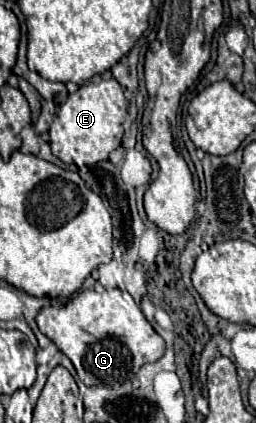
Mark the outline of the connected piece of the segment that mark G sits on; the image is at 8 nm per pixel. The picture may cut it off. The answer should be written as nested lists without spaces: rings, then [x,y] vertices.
[[[121,289],[81,291],[65,305],[41,309],[37,325],[71,359],[85,385],[117,387],[133,379],[141,365],[155,363],[165,353],[163,337],[145,319],[133,297]]]

